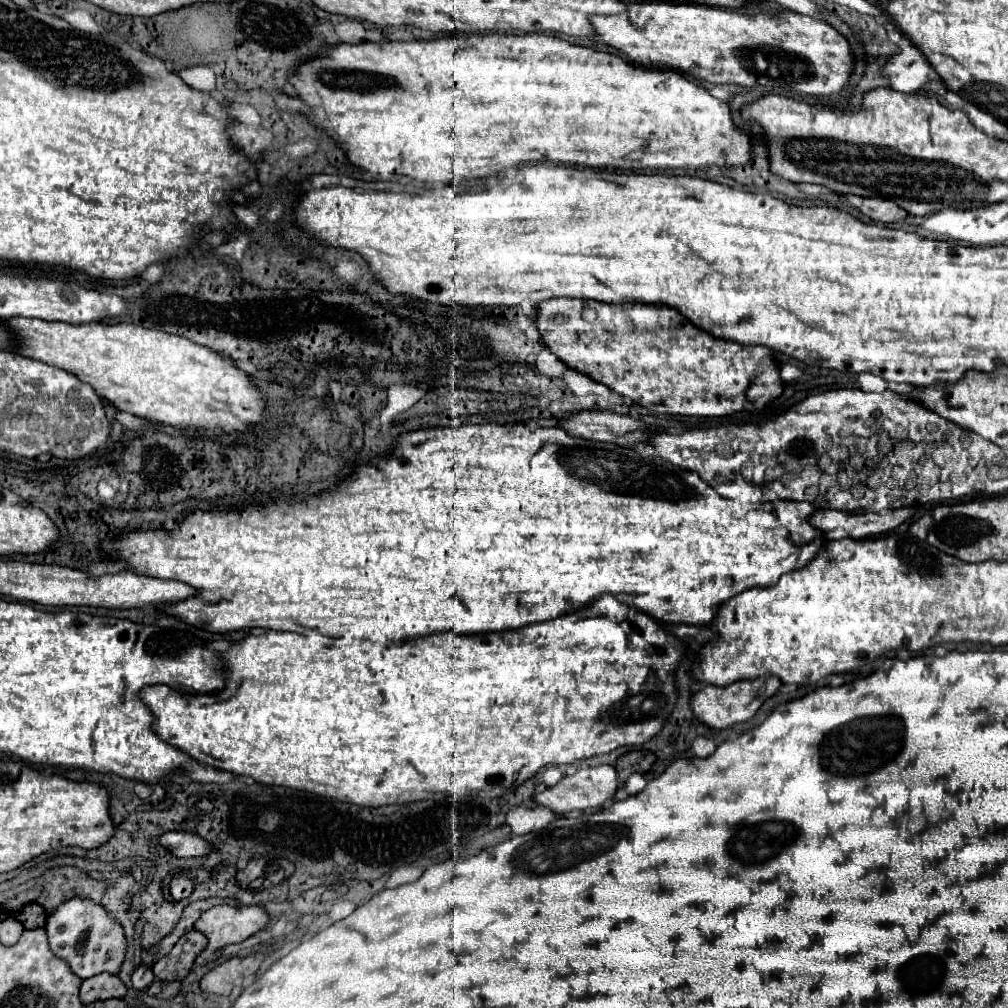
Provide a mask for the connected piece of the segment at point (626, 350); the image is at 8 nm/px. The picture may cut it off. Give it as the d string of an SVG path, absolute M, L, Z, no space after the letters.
M549 299L537 305L537 329L545 347L555 353L569 369L591 377L597 383L607 385L619 395L633 399L637 405L653 409L655 405L667 409L653 409L671 415L699 415L699 417L723 417L735 411L763 409L769 401L783 393L783 381L777 361L771 349L735 345L735 341L717 339L684 318L677 309L667 305L643 305L643 303L619 303L603 305L597 301L579 299Z

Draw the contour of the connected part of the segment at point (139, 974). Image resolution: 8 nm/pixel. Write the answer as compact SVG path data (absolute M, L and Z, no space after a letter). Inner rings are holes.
M141 965L141 967L137 967L137 971L133 973L131 981L133 981L133 987L135 987L135 989L145 991L145 989L155 981L155 975L153 975L153 971L151 971L149 967Z

